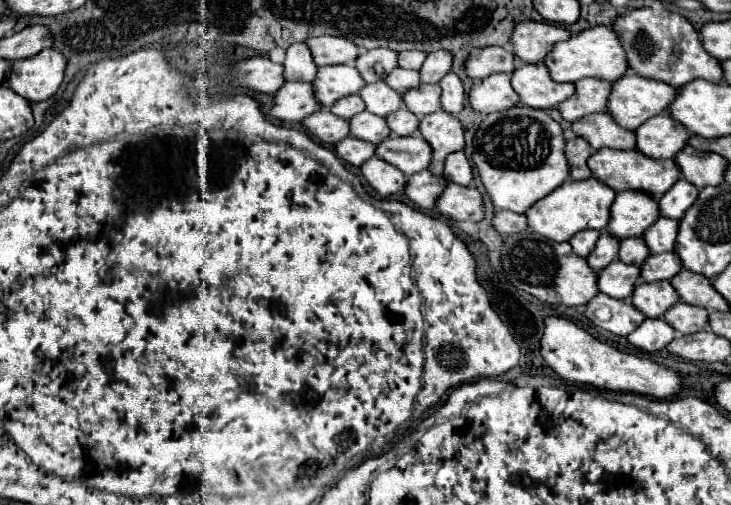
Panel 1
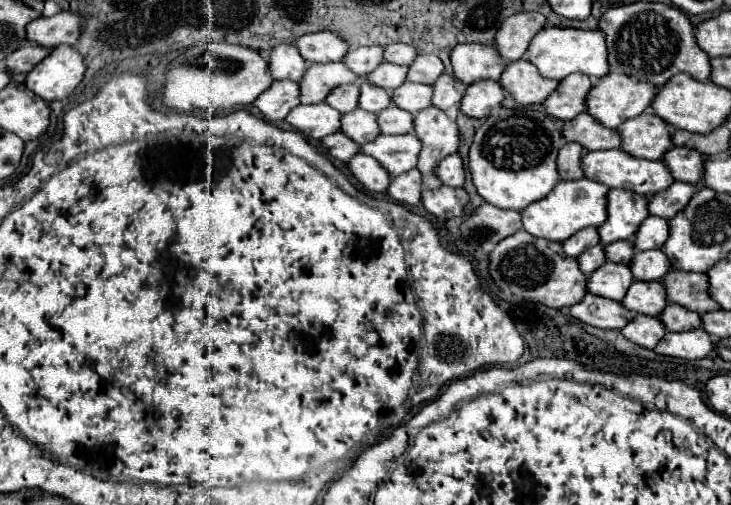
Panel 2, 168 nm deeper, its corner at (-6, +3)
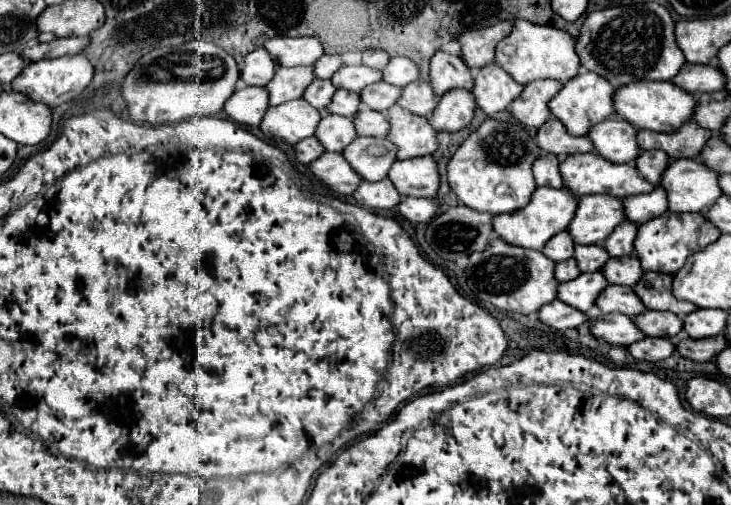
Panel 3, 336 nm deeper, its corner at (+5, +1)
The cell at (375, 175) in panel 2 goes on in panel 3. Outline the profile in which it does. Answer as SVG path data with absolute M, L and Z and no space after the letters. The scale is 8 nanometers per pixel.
M325 152L321 158L317 158L317 162L309 164L309 168L327 188L345 196L351 196L361 184L361 178L339 152Z

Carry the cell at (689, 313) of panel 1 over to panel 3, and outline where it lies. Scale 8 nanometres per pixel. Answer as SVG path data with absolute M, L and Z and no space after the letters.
M647 310L635 318L635 324L647 334L647 336L663 336L671 338L683 328L683 320L677 314L669 312L653 312Z

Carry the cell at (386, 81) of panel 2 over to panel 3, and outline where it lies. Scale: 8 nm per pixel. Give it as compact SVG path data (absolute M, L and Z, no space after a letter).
M359 64L359 66L343 66L339 68L331 82L337 86L337 88L345 88L345 90L363 90L375 82L381 82L383 80L383 74L381 70L373 70L365 64Z

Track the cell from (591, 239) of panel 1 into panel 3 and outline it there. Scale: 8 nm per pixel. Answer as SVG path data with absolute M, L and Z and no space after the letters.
M561 232L555 234L543 248L543 254L547 258L551 258L553 262L561 262L561 260L569 260L575 252L575 242L571 238L569 232Z

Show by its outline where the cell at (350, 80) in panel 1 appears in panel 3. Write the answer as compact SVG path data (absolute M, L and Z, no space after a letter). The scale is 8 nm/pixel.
M277 66L273 82L269 82L269 104L279 106L283 102L299 100L305 94L305 88L315 80L313 66Z

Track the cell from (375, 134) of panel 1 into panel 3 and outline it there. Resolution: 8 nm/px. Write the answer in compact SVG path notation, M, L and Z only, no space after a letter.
M325 114L317 126L315 136L327 152L343 152L345 146L357 138L357 132L353 120L339 114Z

